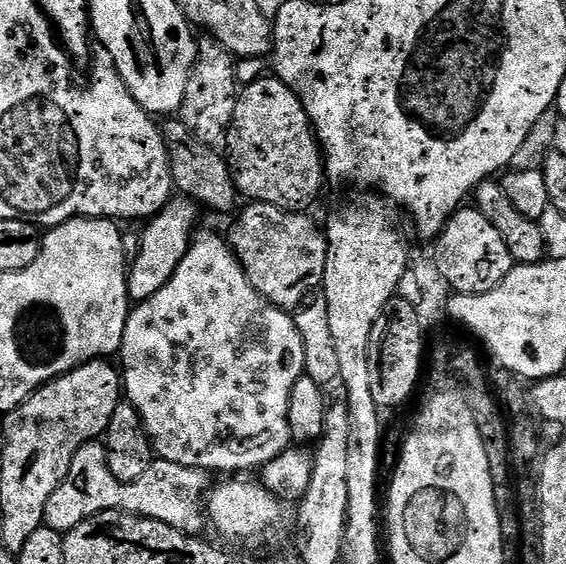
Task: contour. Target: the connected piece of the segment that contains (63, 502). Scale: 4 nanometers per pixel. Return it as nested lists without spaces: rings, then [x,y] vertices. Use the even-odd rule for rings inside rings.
[[[104,442],[84,443],[75,453],[67,477],[61,482],[59,489],[55,489],[55,493],[51,493],[51,501],[47,501],[44,526],[67,533],[71,529],[75,529],[75,525],[79,525],[84,519],[90,519],[104,511],[127,511],[131,515],[142,515],[148,519],[163,521],[175,529],[179,529],[184,535],[200,536],[201,530],[207,527],[207,515],[203,510],[203,500],[211,487],[209,479],[211,479],[210,472],[203,471],[199,467],[179,465],[175,461],[157,457],[154,458],[151,469],[147,469],[147,473],[143,473],[143,477],[139,477],[139,481],[121,483],[109,468],[109,452],[105,450]]]

